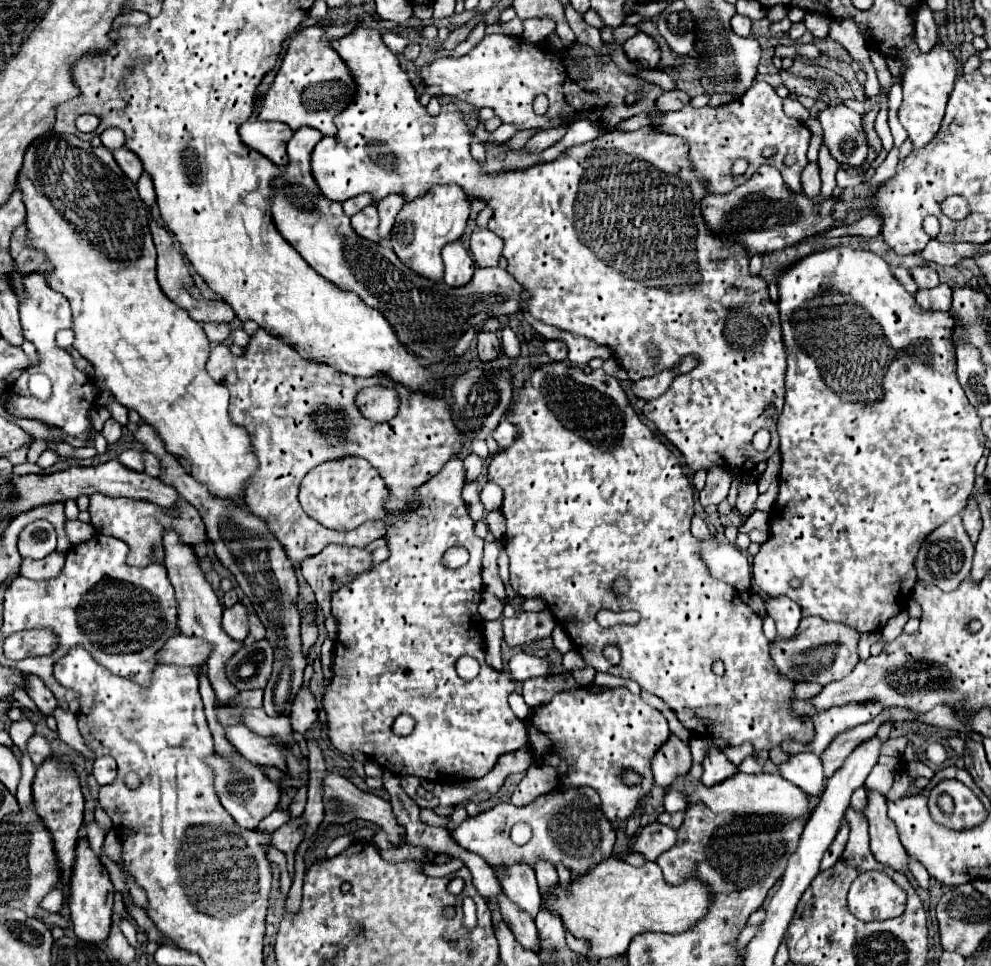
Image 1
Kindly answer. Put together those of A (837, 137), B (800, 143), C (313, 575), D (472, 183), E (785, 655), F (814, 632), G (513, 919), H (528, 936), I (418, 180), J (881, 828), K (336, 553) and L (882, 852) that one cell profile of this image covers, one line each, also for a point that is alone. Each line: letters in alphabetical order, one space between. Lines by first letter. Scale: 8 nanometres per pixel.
A
B
C K
D I
E F
G H
J L

